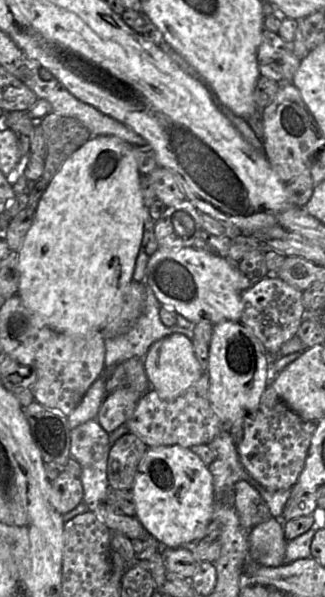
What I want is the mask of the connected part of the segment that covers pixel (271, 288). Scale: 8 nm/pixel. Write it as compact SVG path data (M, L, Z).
M269 274L241 294L243 313L240 322L249 327L262 343L270 360L279 356L279 351L292 337L306 317L302 292L290 286L276 275Z

